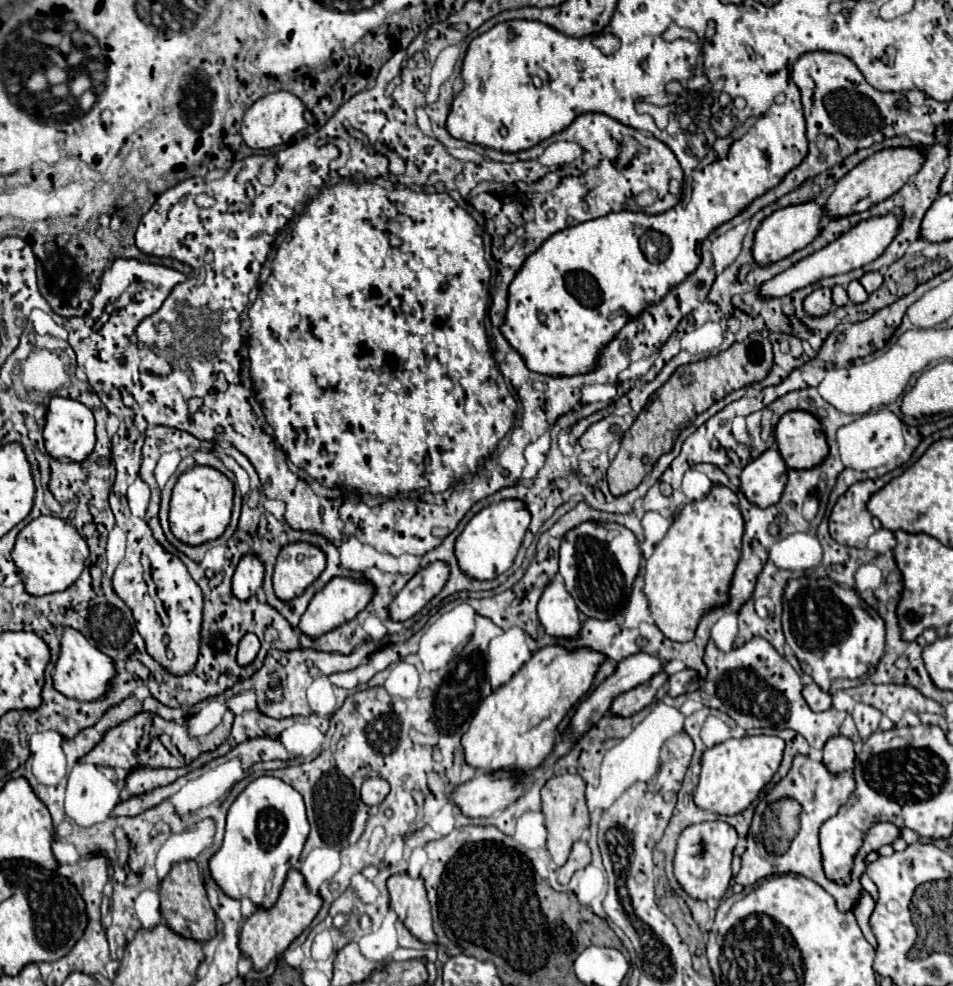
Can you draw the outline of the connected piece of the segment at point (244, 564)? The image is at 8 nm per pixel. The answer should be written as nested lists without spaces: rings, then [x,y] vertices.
[[[254,554],[242,556],[232,578],[232,592],[238,600],[248,600],[258,592],[264,578],[264,564]]]

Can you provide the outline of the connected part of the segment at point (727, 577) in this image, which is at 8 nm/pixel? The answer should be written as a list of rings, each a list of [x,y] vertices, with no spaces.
[[[714,484],[706,498],[690,502],[674,516],[666,536],[654,546],[654,554],[644,568],[644,594],[652,618],[662,634],[676,642],[694,638],[696,626],[710,608],[728,602],[728,588],[740,558],[744,520],[738,510],[736,494]]]

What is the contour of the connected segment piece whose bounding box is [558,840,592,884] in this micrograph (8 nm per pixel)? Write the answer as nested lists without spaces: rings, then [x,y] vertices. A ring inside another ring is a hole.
[[[578,840],[574,842],[572,846],[572,852],[570,852],[570,858],[564,866],[558,868],[558,882],[560,884],[568,884],[572,874],[584,866],[588,866],[592,860],[592,852],[590,852],[590,846],[584,842],[584,840]]]

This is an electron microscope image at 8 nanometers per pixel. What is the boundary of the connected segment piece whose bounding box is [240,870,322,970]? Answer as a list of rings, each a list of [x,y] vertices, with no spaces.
[[[290,870],[278,902],[272,908],[256,908],[256,912],[244,920],[240,932],[240,950],[252,958],[256,970],[264,970],[270,964],[270,960],[280,956],[310,926],[320,908],[322,908],[320,894],[312,894],[306,888],[306,880],[302,880],[302,874],[298,870]]]

